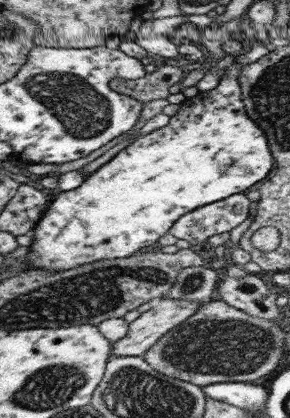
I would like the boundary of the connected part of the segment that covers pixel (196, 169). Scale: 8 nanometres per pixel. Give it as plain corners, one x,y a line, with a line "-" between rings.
232,63
217,85
205,92
197,92
185,98
169,117
165,126
157,128
133,144
117,152
109,162
99,166
85,182
73,190
56,193
48,199
45,211
37,220
33,241
28,246
25,270
63,272
95,260
127,258
141,248
150,247
168,233
179,216
197,208
218,202
247,190
249,186
263,181
272,170
273,160
267,148
267,140
259,126
245,114
237,76
242,64

